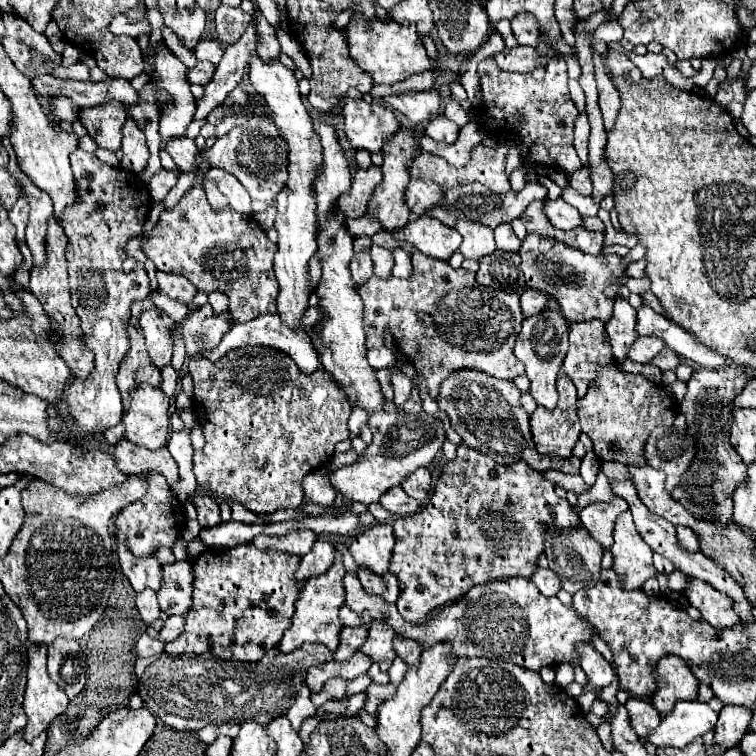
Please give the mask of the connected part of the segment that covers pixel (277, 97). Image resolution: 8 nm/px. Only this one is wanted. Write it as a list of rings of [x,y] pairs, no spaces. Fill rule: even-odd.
[[[258,55],[252,57],[250,63],[250,83],[258,91],[258,95],[266,101],[284,141],[288,143],[288,185],[278,195],[278,215],[276,215],[276,231],[278,231],[278,251],[274,255],[274,273],[280,283],[278,293],[278,315],[288,327],[304,327],[302,317],[308,309],[308,297],[314,293],[314,285],[308,275],[308,261],[318,251],[316,243],[316,225],[318,219],[314,215],[314,191],[310,191],[310,183],[314,183],[314,175],[318,167],[322,167],[322,145],[318,143],[318,135],[314,135],[312,117],[306,111],[298,87],[298,79],[294,71],[284,67],[282,63],[264,63]]]

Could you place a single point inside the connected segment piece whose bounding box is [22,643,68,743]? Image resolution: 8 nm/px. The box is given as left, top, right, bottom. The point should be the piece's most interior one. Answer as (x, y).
(43, 701)

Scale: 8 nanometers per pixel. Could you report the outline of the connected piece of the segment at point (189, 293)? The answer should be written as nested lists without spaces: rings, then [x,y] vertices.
[[[158,271],[158,273],[156,273],[156,279],[158,279],[160,291],[166,293],[170,299],[180,301],[180,303],[186,303],[186,305],[192,303],[194,295],[196,295],[196,289],[192,287],[192,283],[190,283],[186,277]]]

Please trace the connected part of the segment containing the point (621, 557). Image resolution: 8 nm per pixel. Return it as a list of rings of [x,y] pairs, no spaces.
[[[630,511],[618,515],[614,525],[614,545],[610,547],[614,557],[612,569],[622,579],[622,589],[640,589],[646,579],[654,577],[656,569],[652,565],[652,549],[638,535]]]

